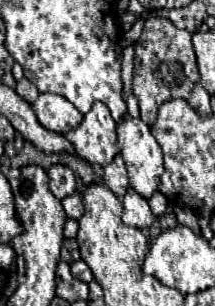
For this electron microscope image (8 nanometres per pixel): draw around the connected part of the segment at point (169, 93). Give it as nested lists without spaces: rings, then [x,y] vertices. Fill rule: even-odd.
[[[149,17],[145,21],[141,37],[135,43],[133,95],[139,99],[141,119],[147,125],[153,125],[159,105],[167,103],[169,99],[187,99],[197,81],[199,71],[195,63],[195,51],[191,45],[191,33],[177,29],[169,19]]]

